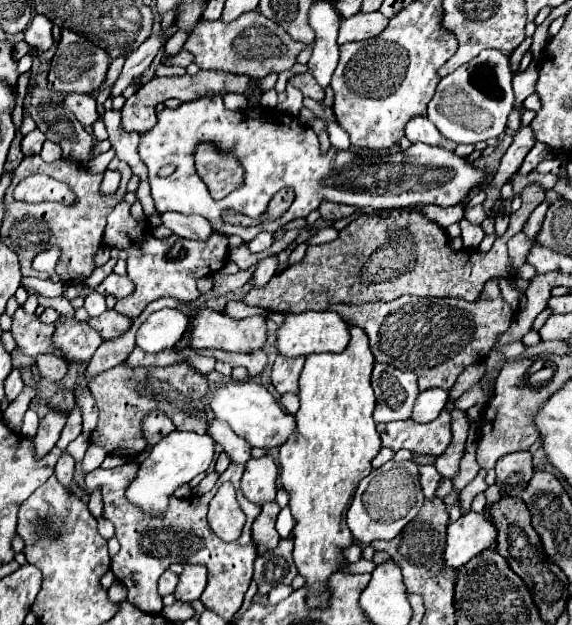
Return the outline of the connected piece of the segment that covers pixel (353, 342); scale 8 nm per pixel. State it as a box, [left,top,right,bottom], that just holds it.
[280,325,380,585]

